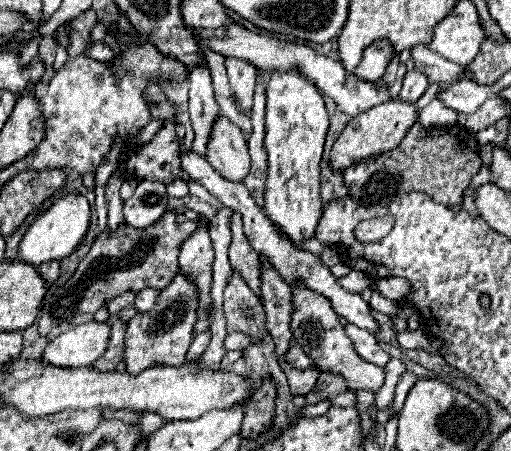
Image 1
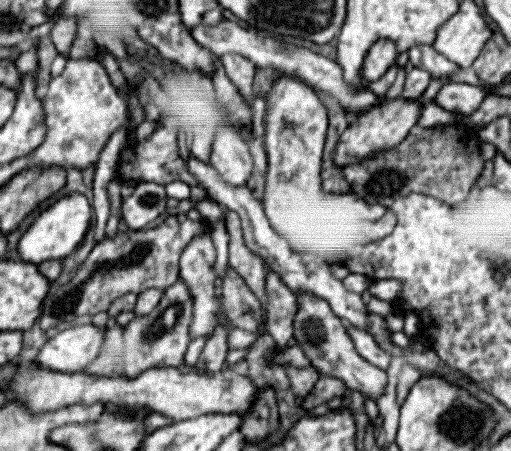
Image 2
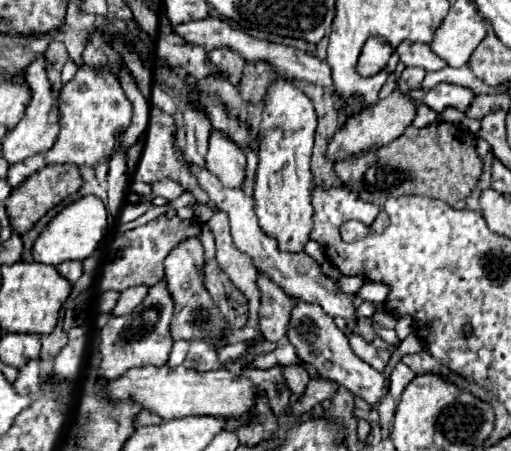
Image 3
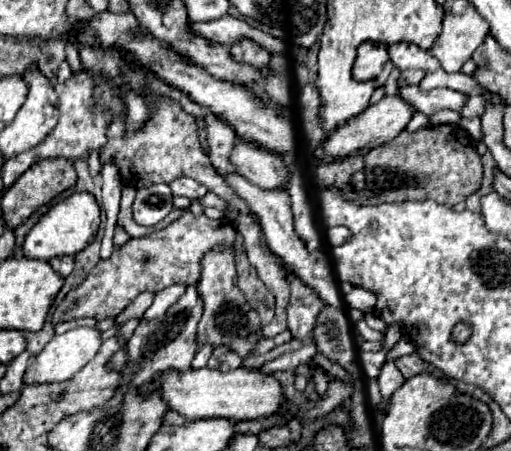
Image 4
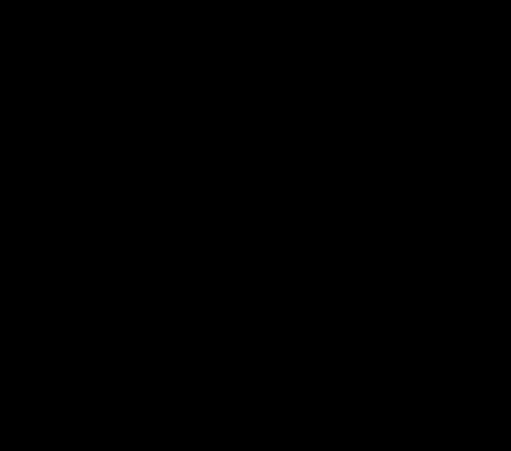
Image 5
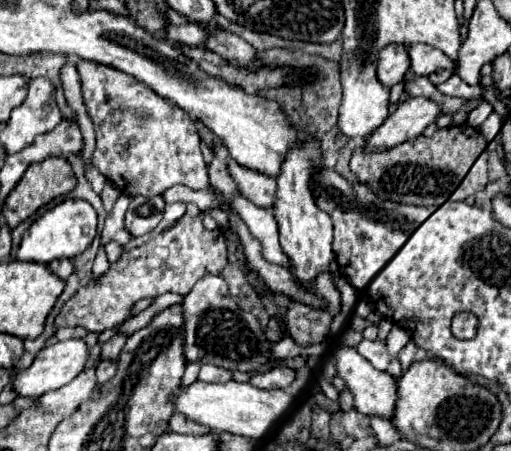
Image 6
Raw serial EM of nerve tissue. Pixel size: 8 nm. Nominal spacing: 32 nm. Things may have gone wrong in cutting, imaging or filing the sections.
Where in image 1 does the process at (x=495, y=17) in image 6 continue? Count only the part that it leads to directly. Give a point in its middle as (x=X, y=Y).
(x=457, y=38)

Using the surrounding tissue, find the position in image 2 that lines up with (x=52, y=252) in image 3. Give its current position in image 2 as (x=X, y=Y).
(x=35, y=249)

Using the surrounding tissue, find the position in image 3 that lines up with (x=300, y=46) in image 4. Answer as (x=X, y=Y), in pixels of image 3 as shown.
(x=309, y=42)

